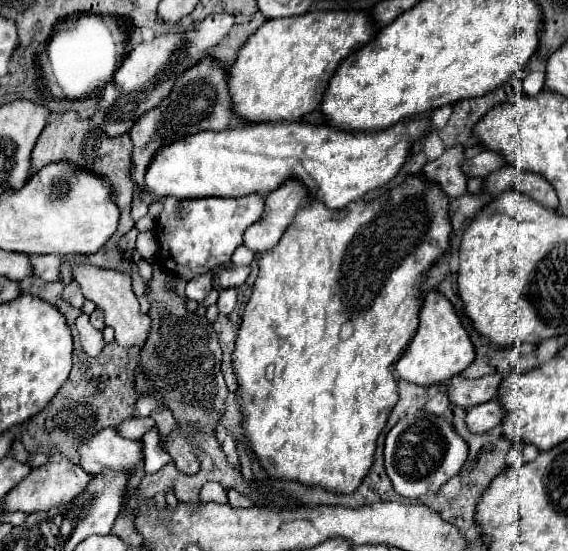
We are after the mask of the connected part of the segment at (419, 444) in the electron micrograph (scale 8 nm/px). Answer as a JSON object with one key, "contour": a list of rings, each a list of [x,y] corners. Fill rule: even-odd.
{"contour":[[[418,411],[400,419],[386,435],[384,467],[394,489],[408,499],[420,499],[426,493],[438,493],[440,487],[460,473],[468,457],[466,441],[440,415]]]}

